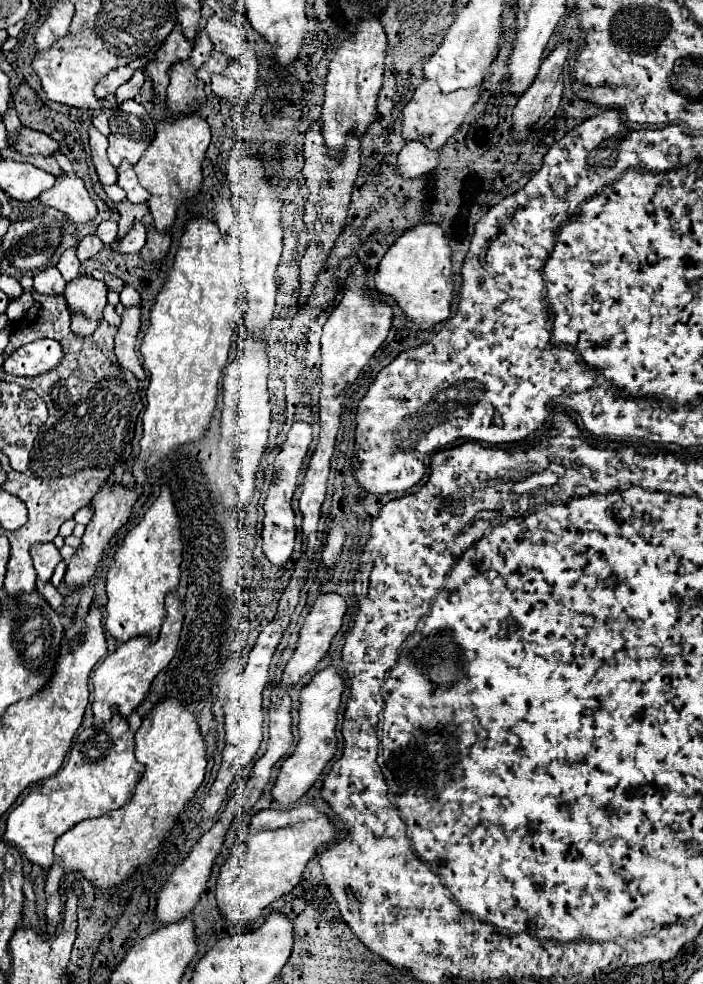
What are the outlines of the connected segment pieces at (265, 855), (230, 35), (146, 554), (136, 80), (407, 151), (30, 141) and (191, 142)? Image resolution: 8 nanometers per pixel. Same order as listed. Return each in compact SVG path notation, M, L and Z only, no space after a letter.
M304 804L290 810L260 810L251 817L246 846L234 845L220 867L216 900L224 918L232 924L256 920L262 910L302 880L302 872L320 846L336 842L334 822L316 806Z
M210 16L206 24L206 32L210 42L214 44L216 52L222 52L228 56L228 60L236 60L244 50L244 26L232 24L220 16Z
M164 486L162 494L144 514L142 522L124 538L124 544L116 552L116 560L108 570L106 630L118 642L128 642L136 636L146 636L150 638L150 642L156 642L164 618L164 600L168 594L174 594L178 590L180 562L180 520L172 502L172 494Z
M136 70L136 76L134 76L132 80L128 80L128 84L122 84L122 86L118 88L118 92L116 92L116 102L118 102L118 106L120 106L124 100L128 100L128 98L136 98L138 92L140 92L140 88L142 88L142 84L144 84L144 72L142 72L142 70Z
M410 140L398 154L398 170L404 178L430 174L440 162L440 150L430 150L420 140Z
M30 128L20 130L20 138L18 138L16 148L22 154L42 154L42 156L54 156L60 150L60 146L54 138L50 138L48 134L30 130Z
M198 114L182 116L182 118L166 118L158 122L152 144L148 146L140 162L134 166L140 184L152 194L148 206L154 218L154 228L158 232L166 232L168 228L172 228L178 210L198 196L204 180L202 162L208 142L210 142L210 128L204 122L204 118L200 118Z

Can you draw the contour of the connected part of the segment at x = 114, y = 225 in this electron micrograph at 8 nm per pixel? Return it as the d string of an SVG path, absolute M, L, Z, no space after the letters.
M114 220L102 222L102 224L98 226L98 230L96 230L96 236L98 236L104 244L110 246L110 244L116 240L116 236L118 236L118 222L114 222Z

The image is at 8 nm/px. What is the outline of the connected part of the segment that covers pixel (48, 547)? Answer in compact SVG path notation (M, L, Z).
M50 542L50 544L32 546L32 560L34 560L34 568L38 572L38 578L46 584L52 578L52 572L56 568L56 564L62 560L62 556L60 556L60 550Z

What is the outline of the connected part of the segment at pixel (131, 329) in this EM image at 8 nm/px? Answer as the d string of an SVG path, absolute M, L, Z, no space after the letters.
M126 308L122 316L122 326L116 334L116 358L124 370L132 372L142 382L146 374L136 356L138 332L140 332L140 308Z

